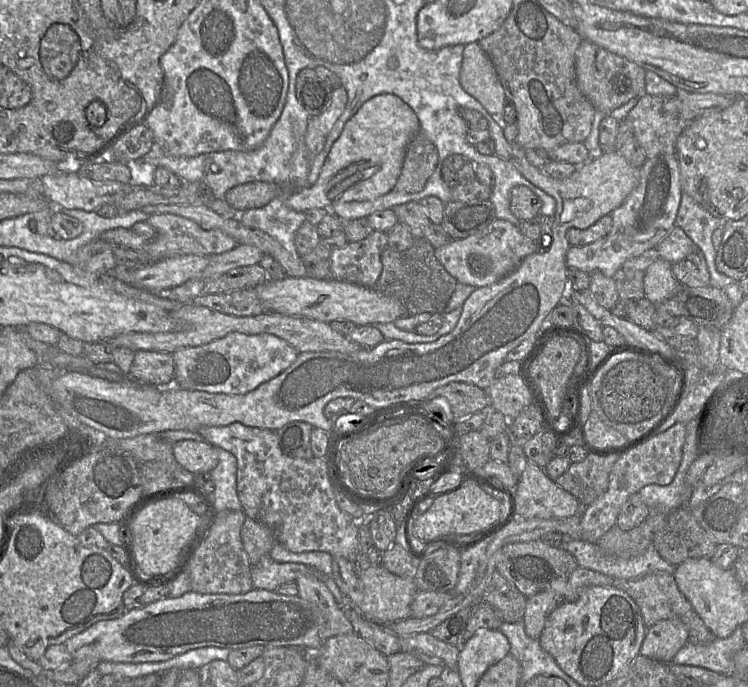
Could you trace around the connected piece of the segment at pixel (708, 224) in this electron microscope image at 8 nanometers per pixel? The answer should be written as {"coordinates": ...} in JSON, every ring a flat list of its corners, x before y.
{"coordinates":[[682,192,680,206,676,216,676,226,680,227,693,241,706,260,710,274,710,286,723,289,729,279,720,273,715,264,716,248,712,243,713,232,724,221,710,214,692,197]]}

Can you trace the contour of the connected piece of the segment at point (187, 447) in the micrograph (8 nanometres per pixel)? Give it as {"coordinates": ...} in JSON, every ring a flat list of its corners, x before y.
{"coordinates":[[181,440,173,445,173,454,185,470,205,473,211,472,219,463,216,448,206,440]]}

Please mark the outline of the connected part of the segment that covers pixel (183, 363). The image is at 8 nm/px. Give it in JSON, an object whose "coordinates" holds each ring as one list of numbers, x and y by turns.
{"coordinates":[[231,332,208,344,173,352,174,386,208,393,246,394,281,374,296,361,298,354,287,341,272,334]]}

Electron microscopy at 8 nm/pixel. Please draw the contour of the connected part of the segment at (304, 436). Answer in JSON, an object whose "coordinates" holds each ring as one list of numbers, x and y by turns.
{"coordinates":[[293,421,275,431,282,453,291,458,313,458,310,437,314,427,303,421]]}

